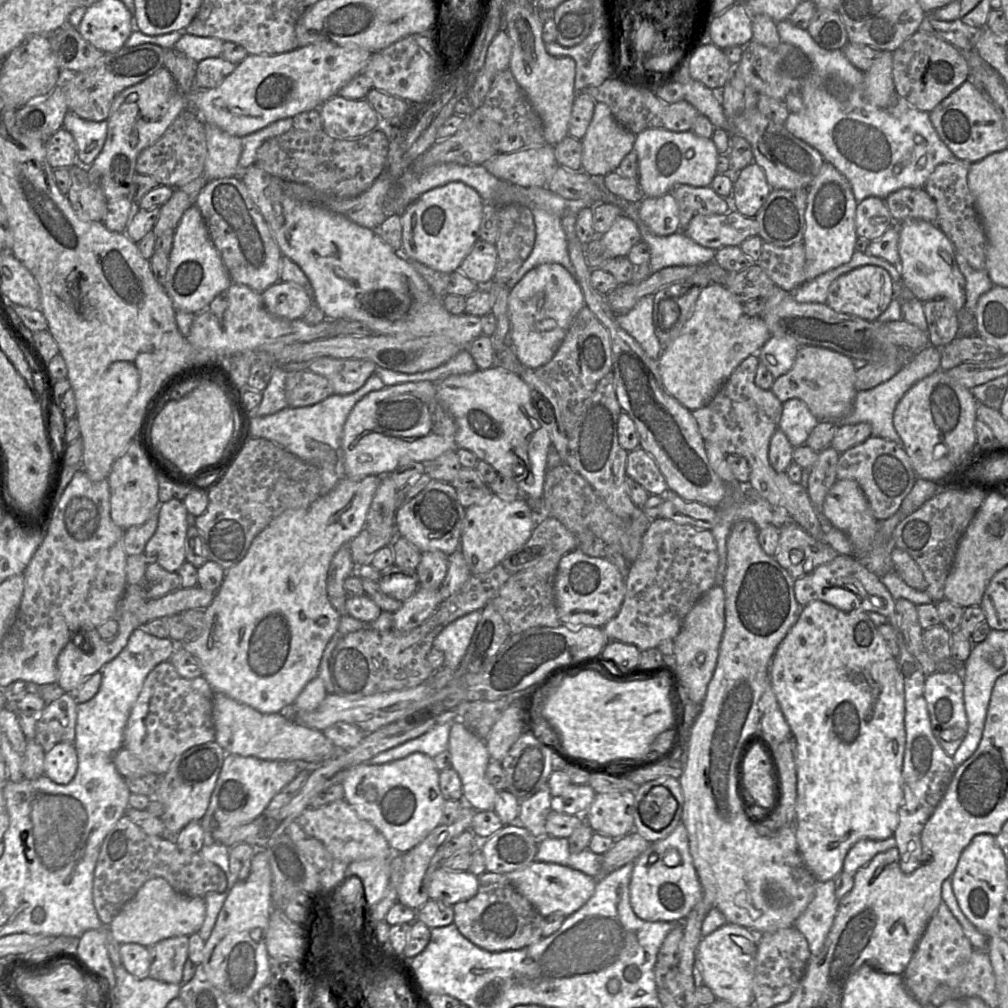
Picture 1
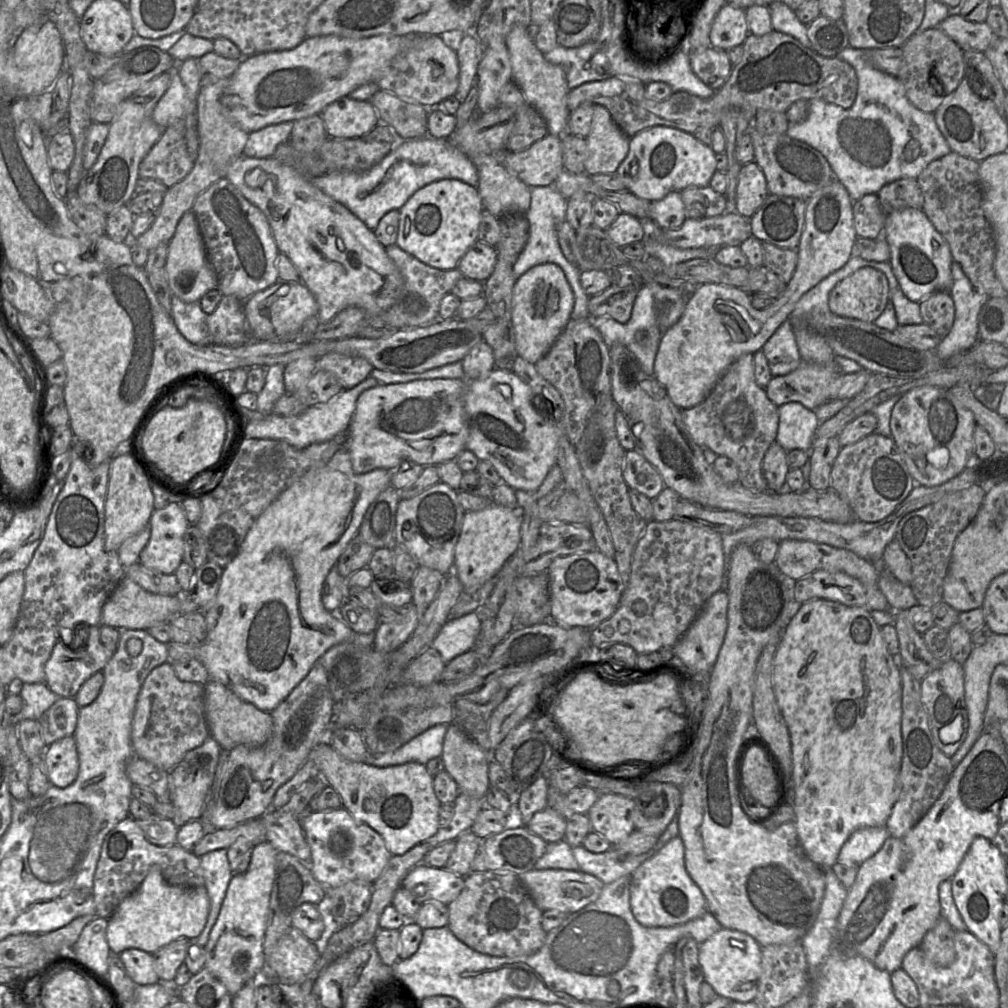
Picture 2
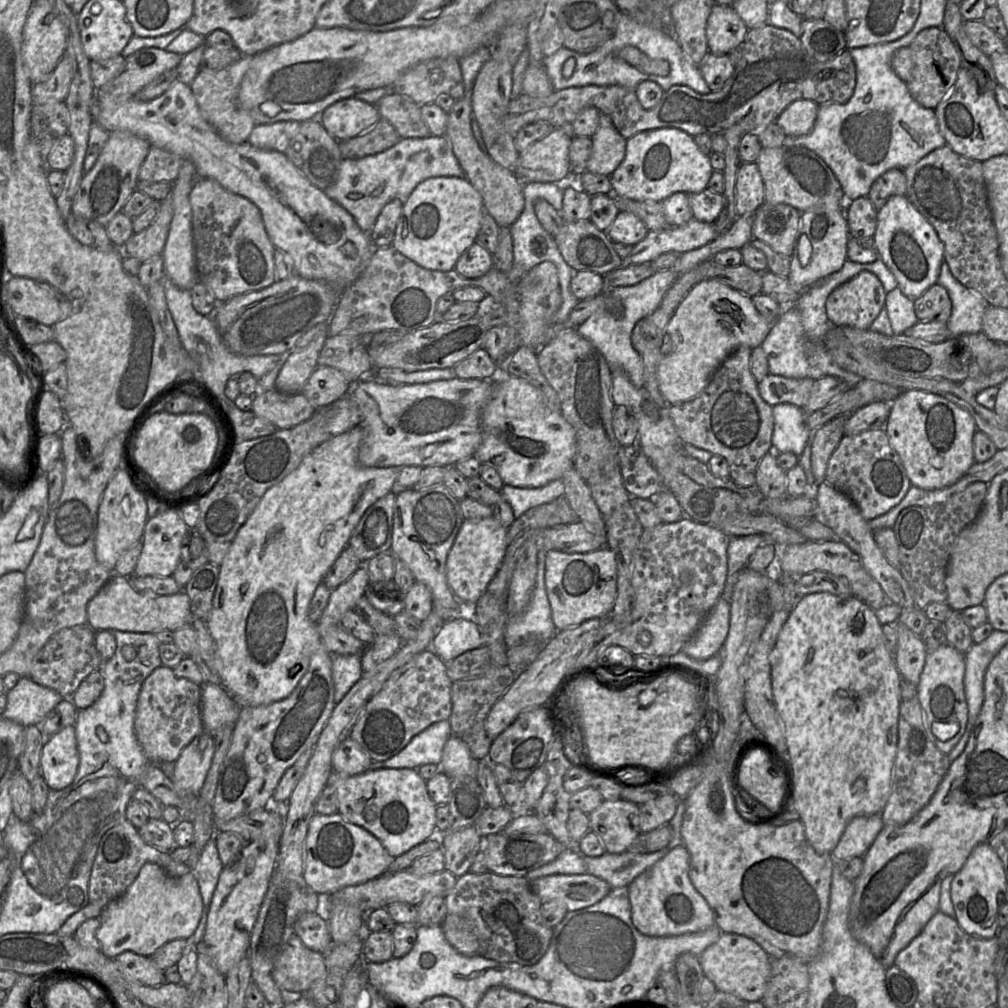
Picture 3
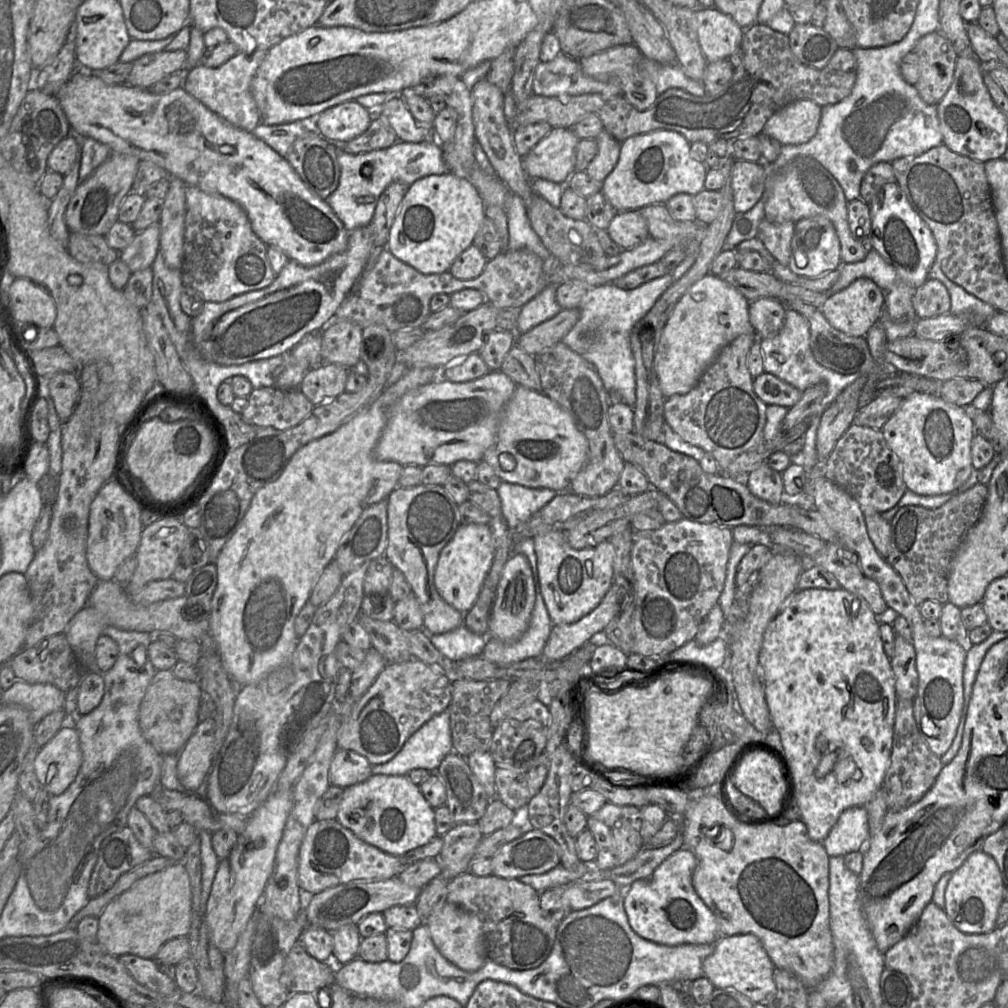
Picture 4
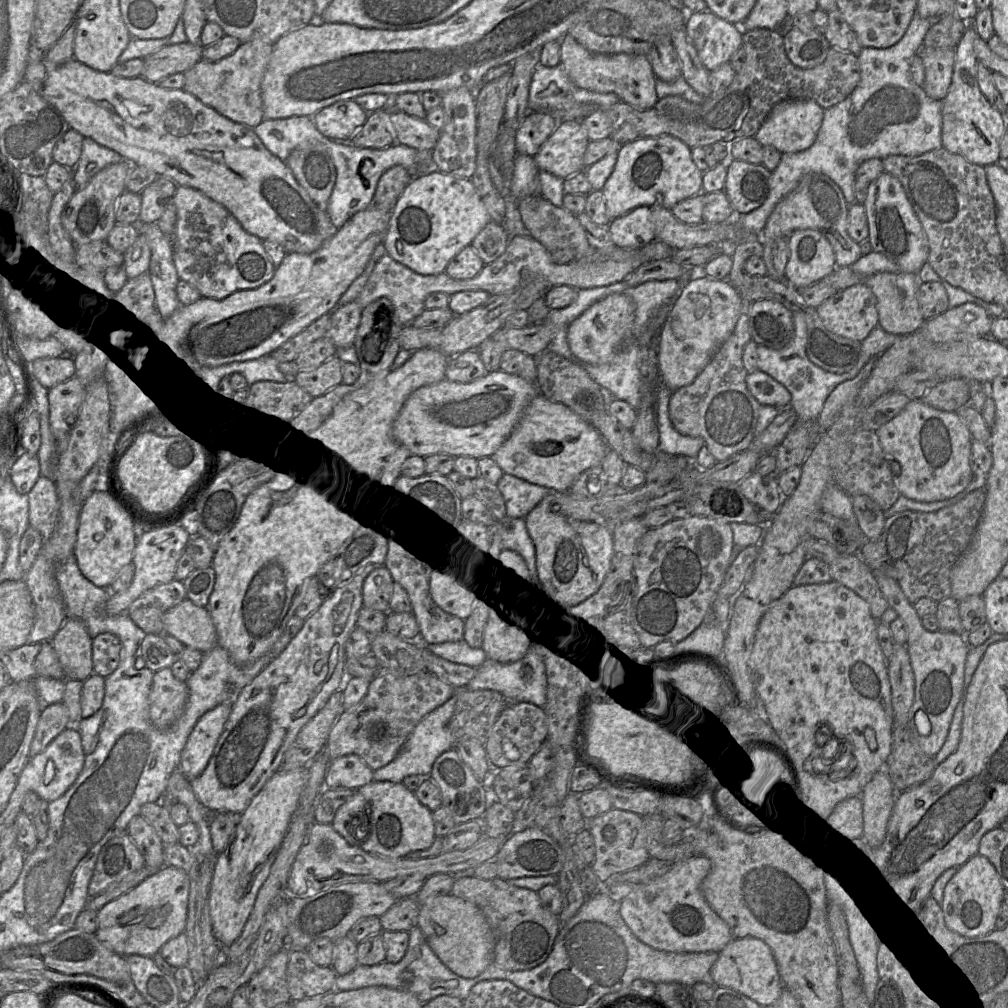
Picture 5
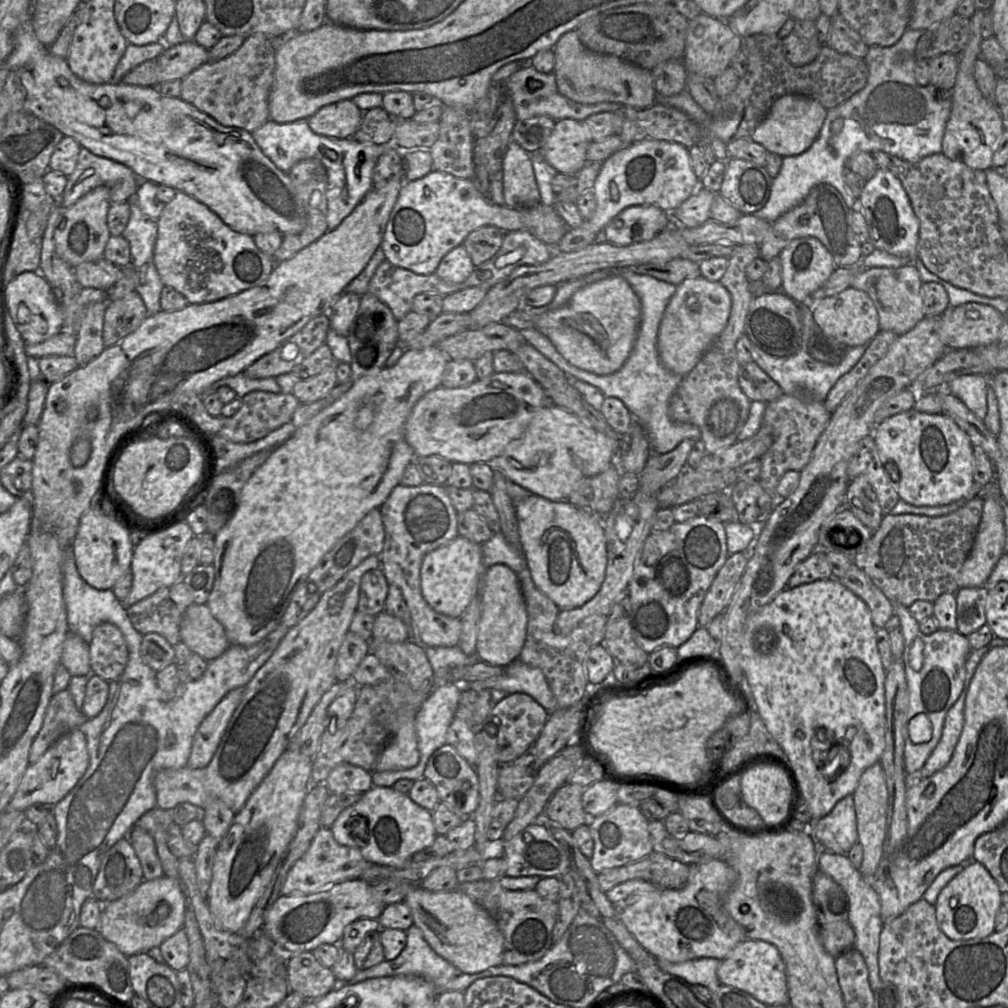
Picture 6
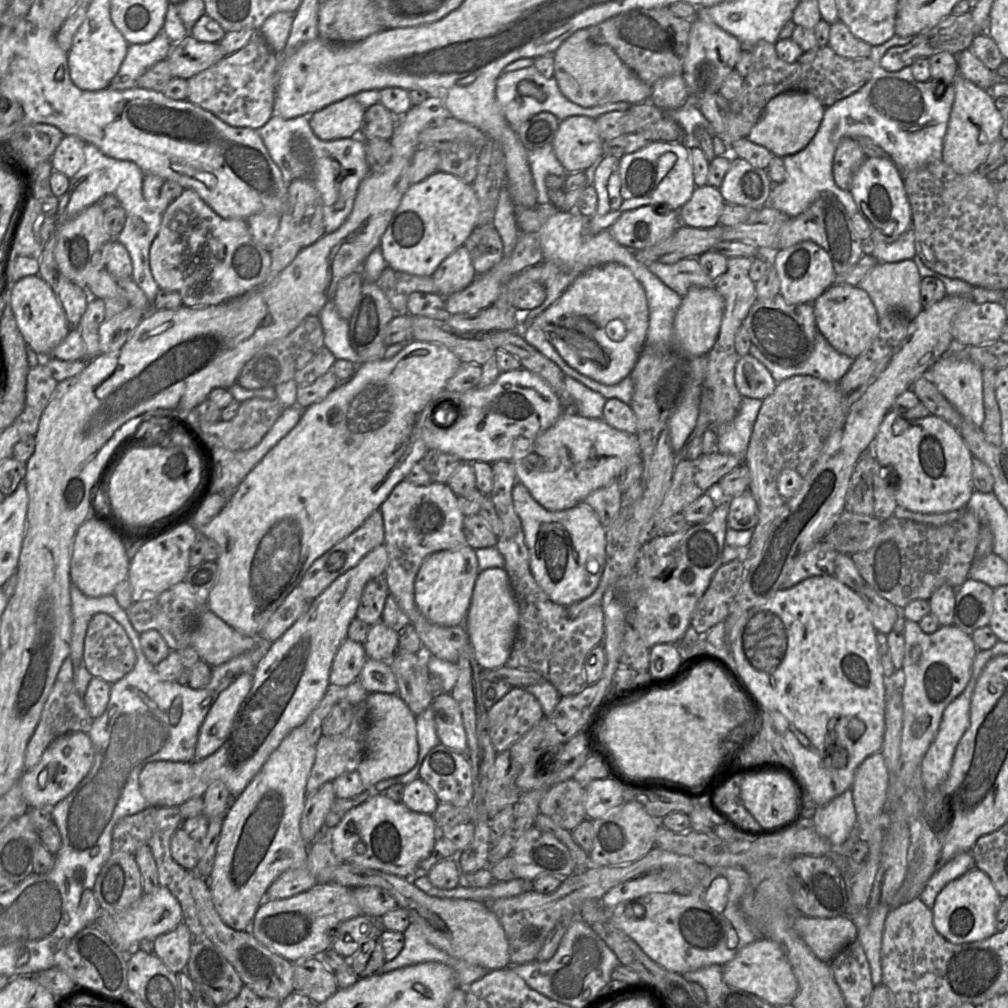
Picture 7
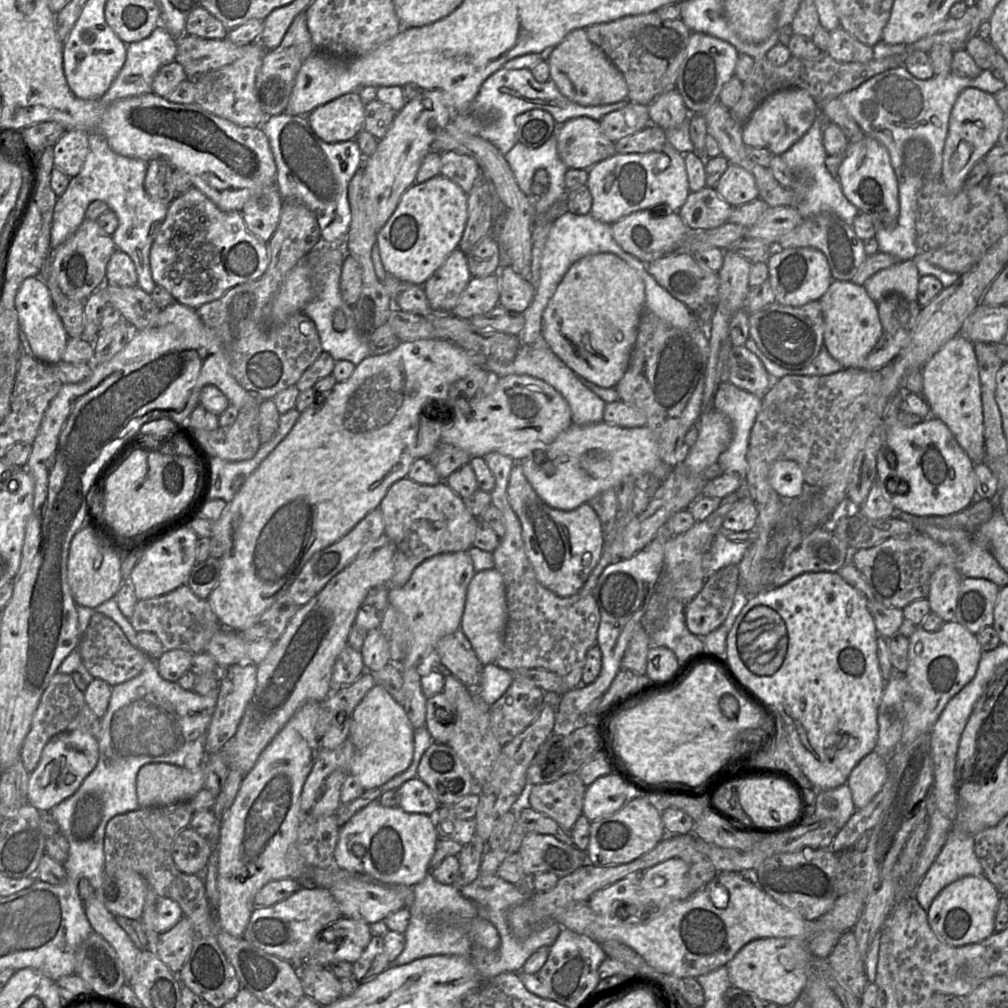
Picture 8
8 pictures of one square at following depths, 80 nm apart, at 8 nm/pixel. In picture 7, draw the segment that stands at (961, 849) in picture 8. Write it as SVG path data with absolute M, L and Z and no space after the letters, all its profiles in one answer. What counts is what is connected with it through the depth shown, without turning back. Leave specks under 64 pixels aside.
M971 852L958 854L932 875L919 898L932 909L936 897L948 883L974 868L976 864Z

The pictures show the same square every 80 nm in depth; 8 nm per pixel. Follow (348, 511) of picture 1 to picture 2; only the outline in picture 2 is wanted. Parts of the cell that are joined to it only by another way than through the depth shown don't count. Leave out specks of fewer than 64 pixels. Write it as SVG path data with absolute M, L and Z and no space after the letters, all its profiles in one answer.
M342 446L332 458L323 466L313 468L284 490L256 519L247 532L241 544L237 556L223 568L220 586L214 603L204 612L207 627L207 637L202 644L179 644L168 643L168 663L183 662L189 659L196 659L207 669L210 680L217 681L225 685L234 694L245 702L254 705L259 710L271 712L274 710L291 691L308 675L311 668L319 662L319 659L333 646L343 643L353 636L353 632L348 625L341 620L340 616L328 611L322 602L323 583L330 569L337 563L348 543L357 535L364 515L376 497L391 485L393 471L386 469L375 469L364 474L357 474L352 469L349 452Z

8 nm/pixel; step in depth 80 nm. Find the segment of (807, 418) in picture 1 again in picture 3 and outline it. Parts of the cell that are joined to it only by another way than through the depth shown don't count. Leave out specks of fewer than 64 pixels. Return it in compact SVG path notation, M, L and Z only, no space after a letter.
M790 403L775 405L772 411L774 417L772 450L775 453L792 452L799 457L810 433L805 422L807 414L802 407Z

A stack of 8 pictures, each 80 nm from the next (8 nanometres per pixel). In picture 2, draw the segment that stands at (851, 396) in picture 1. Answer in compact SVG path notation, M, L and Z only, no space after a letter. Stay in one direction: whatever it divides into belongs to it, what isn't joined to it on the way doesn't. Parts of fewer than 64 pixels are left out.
M802 361L797 369L783 376L773 376L765 387L768 398L778 407L788 402L799 402L815 410L829 401L829 383L840 372L835 365L820 365Z

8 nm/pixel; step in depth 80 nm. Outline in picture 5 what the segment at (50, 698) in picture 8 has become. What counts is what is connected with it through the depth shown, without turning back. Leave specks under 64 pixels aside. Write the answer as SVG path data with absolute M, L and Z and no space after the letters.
M63 702L54 703L44 708L30 745L30 755L35 756L42 752L54 738L69 726L68 709Z

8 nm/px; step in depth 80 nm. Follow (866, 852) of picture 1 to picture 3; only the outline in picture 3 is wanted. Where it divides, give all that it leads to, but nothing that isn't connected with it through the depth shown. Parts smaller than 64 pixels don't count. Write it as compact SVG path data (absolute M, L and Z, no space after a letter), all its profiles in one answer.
M880 814L854 817L831 852L832 857L835 861L863 857L883 826Z

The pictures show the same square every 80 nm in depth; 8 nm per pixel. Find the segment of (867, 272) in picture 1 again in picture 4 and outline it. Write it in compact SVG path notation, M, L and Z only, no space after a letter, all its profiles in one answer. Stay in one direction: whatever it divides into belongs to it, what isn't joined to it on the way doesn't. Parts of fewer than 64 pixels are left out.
M859 278L827 297L819 308L837 330L854 337L866 336L884 308L884 291L872 280Z

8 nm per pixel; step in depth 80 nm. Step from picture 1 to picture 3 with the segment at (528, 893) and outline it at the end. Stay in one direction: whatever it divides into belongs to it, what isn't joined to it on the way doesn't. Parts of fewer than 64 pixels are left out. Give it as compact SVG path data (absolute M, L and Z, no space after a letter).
M588 873L581 875L554 874L538 878L530 884L542 903L558 901L563 903L568 911L577 911L592 906L608 895L612 889L606 881Z

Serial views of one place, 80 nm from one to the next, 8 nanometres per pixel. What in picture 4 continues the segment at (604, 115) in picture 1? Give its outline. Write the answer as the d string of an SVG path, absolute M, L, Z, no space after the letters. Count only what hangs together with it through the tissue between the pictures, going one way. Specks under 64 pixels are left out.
M603 129L596 138L598 152L586 169L586 173L599 182L604 182L616 167L621 142L616 140L606 129Z

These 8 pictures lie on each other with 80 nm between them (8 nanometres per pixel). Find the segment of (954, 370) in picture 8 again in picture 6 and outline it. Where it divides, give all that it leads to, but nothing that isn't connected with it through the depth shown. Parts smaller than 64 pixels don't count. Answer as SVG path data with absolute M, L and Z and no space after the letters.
M957 374L951 377L944 389L958 398L978 419L983 420L987 412L987 387L989 376L981 374Z

